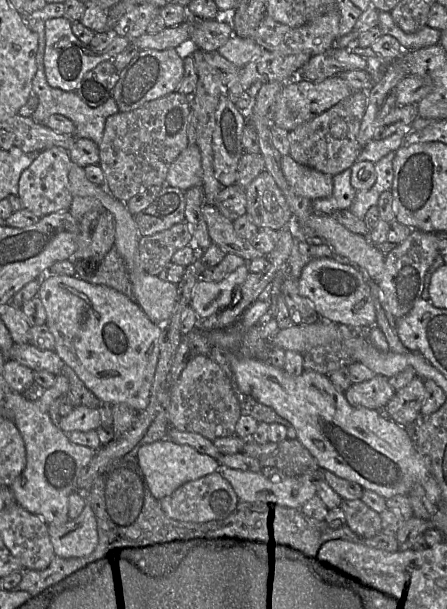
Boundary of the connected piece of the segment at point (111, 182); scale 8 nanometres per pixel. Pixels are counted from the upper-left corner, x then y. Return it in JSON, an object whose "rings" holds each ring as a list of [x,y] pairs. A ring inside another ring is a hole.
{"rings":[[[175,91],[146,102],[135,110],[119,111],[106,119],[103,137],[99,144],[99,166],[105,176],[105,188],[112,196],[119,201],[126,202],[151,186],[166,183],[171,163],[188,146],[187,128],[190,108],[189,96]]]}

